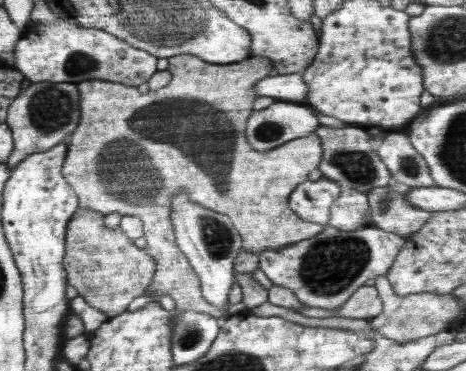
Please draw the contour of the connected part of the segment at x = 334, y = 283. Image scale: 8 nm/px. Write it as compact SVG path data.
M370 224L351 232L328 225L311 238L258 254L259 268L274 285L289 288L301 304L311 308L337 311L345 300L367 280L384 276L395 262L405 237L387 232Z

